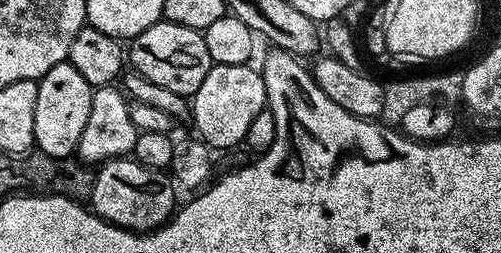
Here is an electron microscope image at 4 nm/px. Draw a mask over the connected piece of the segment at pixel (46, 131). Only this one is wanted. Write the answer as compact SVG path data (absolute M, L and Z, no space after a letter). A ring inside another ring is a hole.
M70 61L53 65L49 73L38 80L37 109L33 129L35 147L47 155L48 160L67 159L76 154L85 125L89 122L90 106L93 105L94 90L89 81L77 71Z

